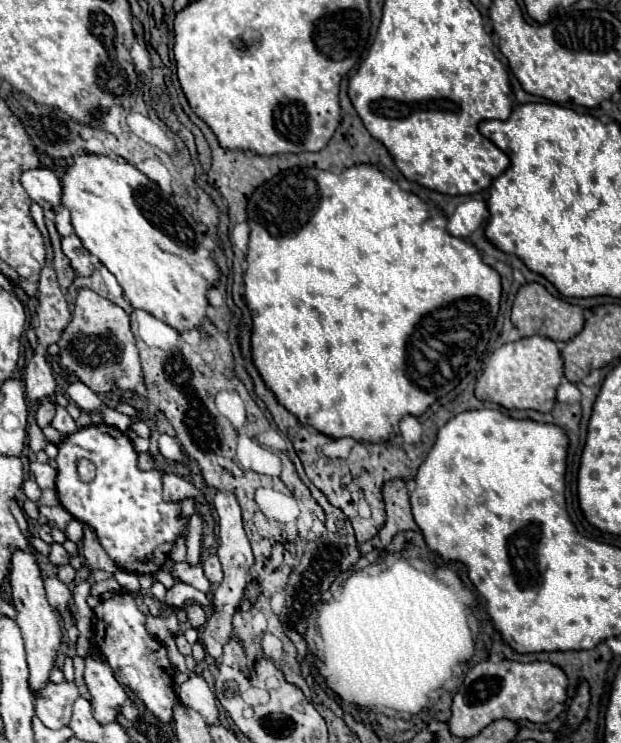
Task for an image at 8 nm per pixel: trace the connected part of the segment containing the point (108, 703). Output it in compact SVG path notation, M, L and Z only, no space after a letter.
M88 657L86 669L84 669L84 683L90 691L94 717L100 723L114 721L120 715L122 705L128 701L128 693L114 679L112 669L106 663Z

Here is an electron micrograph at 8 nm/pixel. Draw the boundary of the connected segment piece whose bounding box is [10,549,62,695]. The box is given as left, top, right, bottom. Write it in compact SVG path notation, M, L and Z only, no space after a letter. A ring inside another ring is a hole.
M30 549L16 551L12 555L10 585L12 585L12 601L14 601L16 609L18 609L16 623L18 623L20 631L22 631L24 643L26 643L26 655L28 655L28 667L30 667L28 685L30 685L30 691L36 695L50 681L50 671L54 669L56 653L60 649L62 631L60 631L60 625L58 625L58 615L50 607L50 603L46 599L40 569L38 569L36 557L34 557L34 553Z

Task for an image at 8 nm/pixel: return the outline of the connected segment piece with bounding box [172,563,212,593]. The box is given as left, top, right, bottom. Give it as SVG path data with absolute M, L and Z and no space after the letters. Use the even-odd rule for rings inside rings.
M176 563L174 567L174 579L182 581L182 583L188 583L192 587L196 587L198 591L204 591L208 593L212 583L206 579L204 571L202 571L202 565L188 565L188 563Z

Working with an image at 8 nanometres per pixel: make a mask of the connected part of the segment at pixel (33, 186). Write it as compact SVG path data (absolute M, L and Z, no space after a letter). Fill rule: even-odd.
M30 169L22 173L22 185L30 199L44 209L56 209L62 205L60 179L50 169Z

